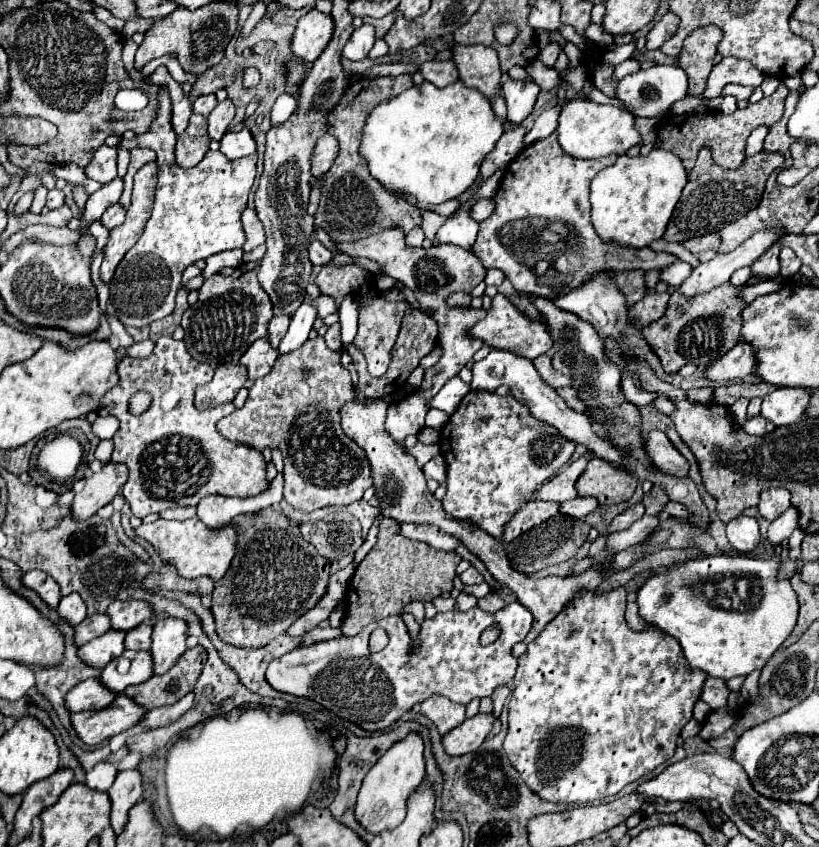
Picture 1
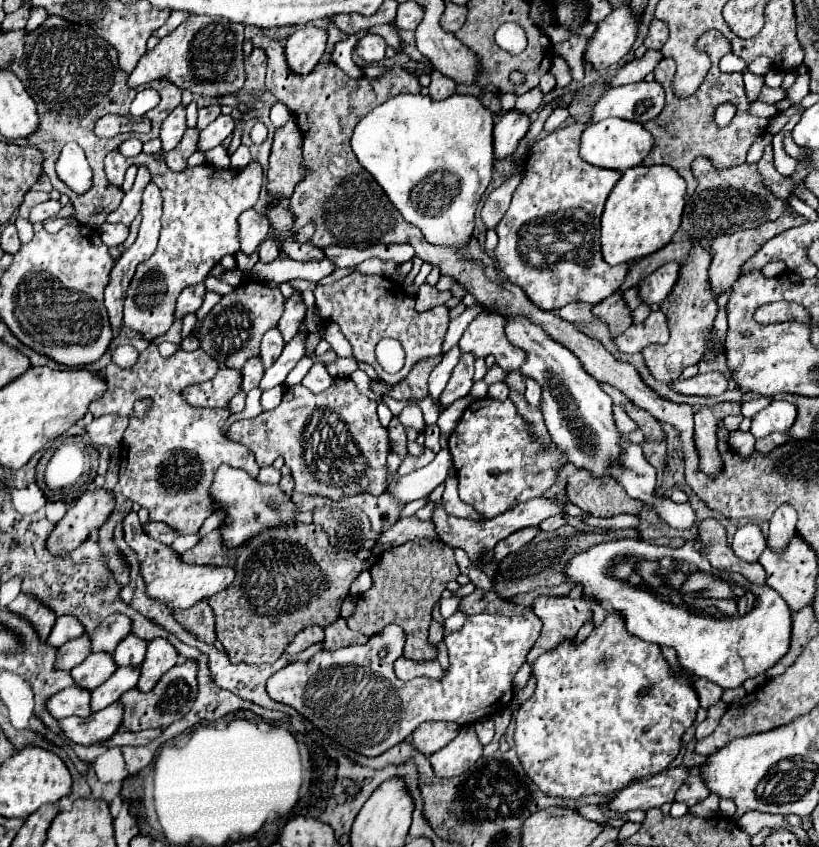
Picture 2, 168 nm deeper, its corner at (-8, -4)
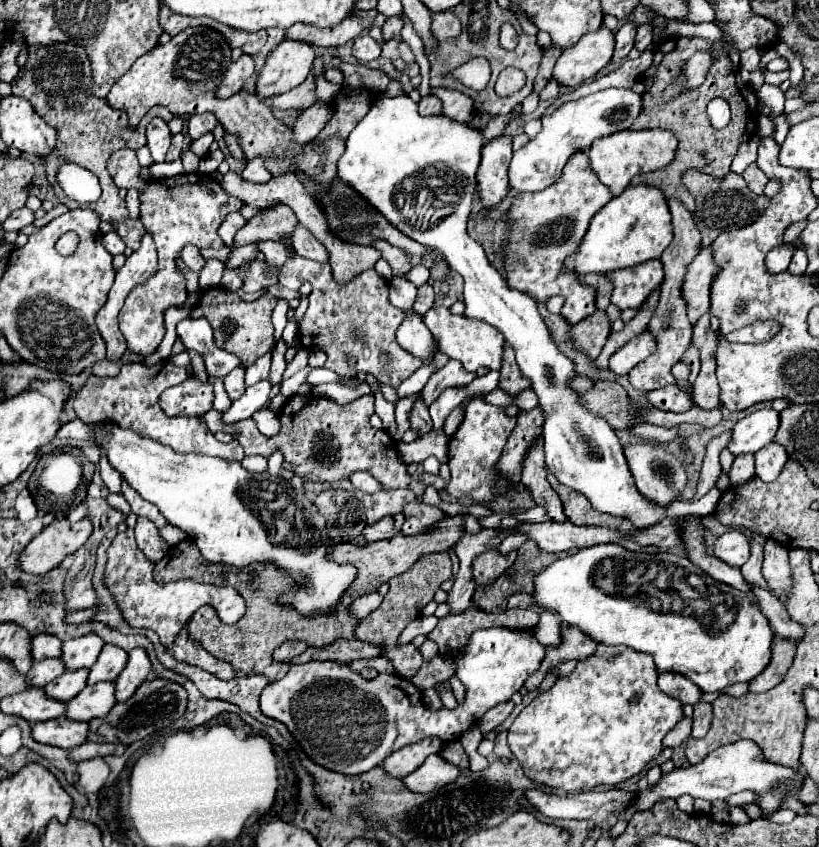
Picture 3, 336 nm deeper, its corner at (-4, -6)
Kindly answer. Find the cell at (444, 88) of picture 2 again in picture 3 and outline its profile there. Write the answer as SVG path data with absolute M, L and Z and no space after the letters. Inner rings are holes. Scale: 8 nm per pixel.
M426 95L420 99L420 115L440 115L442 113L442 101L436 95Z

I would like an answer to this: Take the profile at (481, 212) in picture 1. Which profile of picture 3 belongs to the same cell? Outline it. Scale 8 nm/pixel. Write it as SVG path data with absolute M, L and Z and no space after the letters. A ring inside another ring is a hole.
M604 89L598 93L592 93L588 97L582 97L578 101L564 103L560 109L556 109L552 115L542 117L542 131L530 139L526 147L514 153L508 177L510 187L516 191L542 191L550 183L558 179L562 173L562 167L566 165L568 157L574 151L588 151L590 143L598 137L630 129L634 119L642 113L642 97L634 93L632 89Z

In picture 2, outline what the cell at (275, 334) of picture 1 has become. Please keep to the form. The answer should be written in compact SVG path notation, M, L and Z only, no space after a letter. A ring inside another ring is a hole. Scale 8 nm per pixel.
M278 329L266 331L266 335L262 337L262 351L260 351L262 367L268 369L270 365L274 365L274 361L280 357L282 349L284 349L284 341L282 341L280 331Z

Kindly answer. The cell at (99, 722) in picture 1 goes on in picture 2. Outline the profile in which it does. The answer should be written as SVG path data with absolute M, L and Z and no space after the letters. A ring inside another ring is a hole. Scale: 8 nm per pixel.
M114 703L108 709L96 711L90 717L66 717L60 723L60 729L64 735L78 745L94 745L110 739L118 729L122 721L122 705Z

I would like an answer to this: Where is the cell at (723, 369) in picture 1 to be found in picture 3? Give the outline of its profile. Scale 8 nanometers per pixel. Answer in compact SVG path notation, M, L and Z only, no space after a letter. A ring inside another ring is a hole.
M666 385L662 389L654 389L648 393L648 399L652 401L654 407L662 409L662 411L688 411L690 407L694 407L694 397L692 393L684 391L678 385Z

